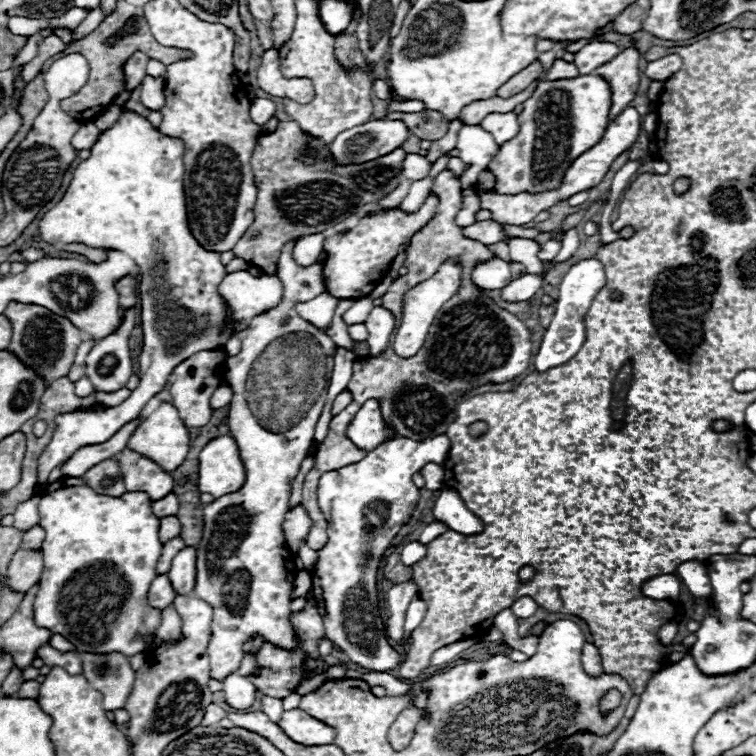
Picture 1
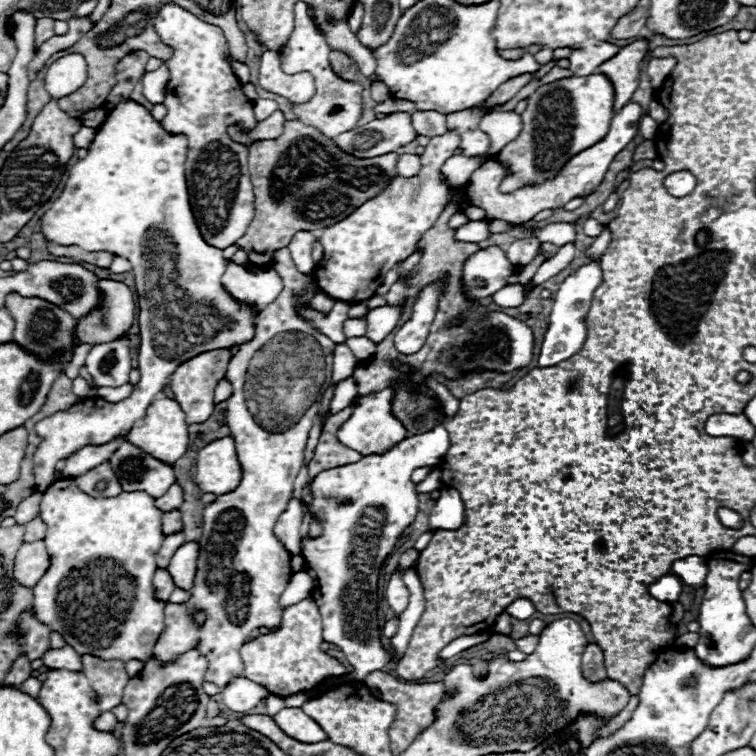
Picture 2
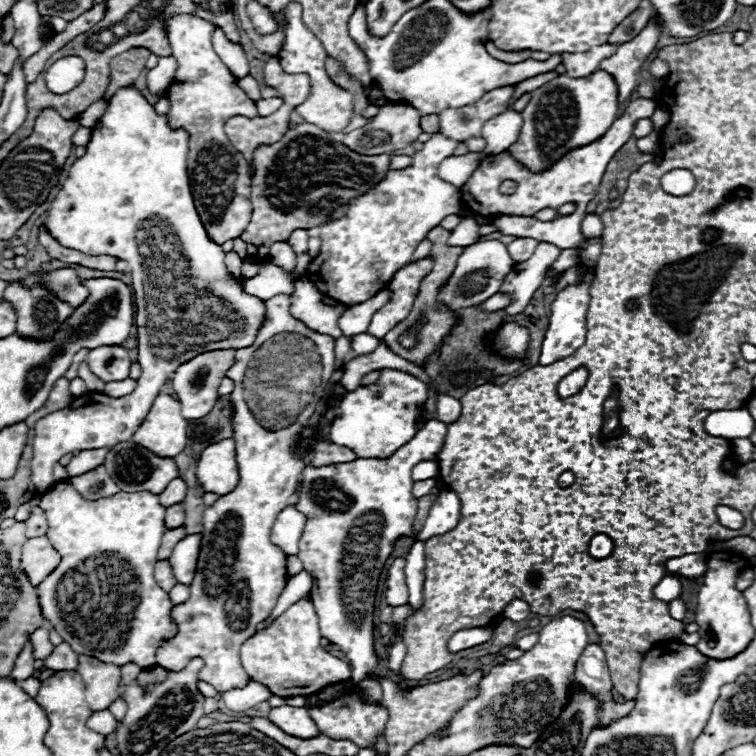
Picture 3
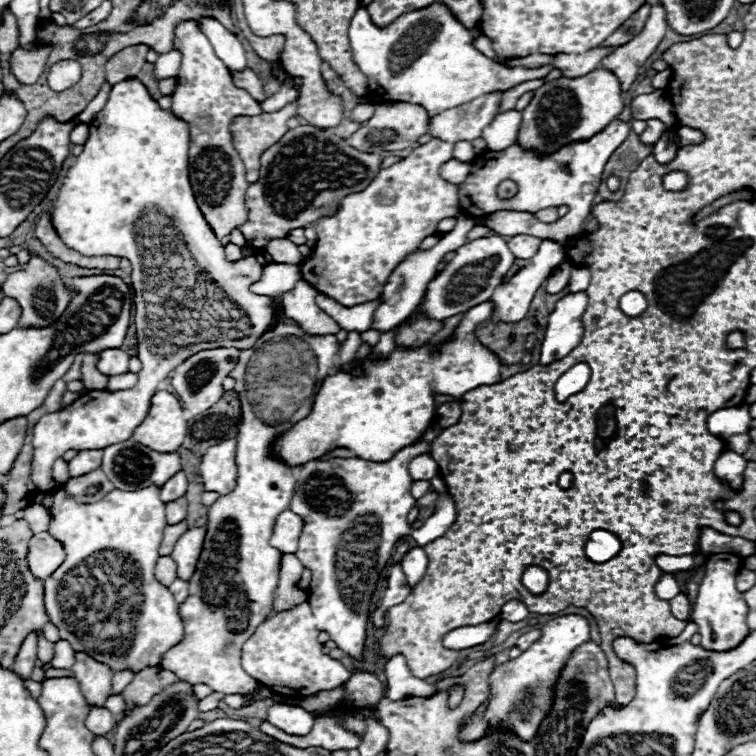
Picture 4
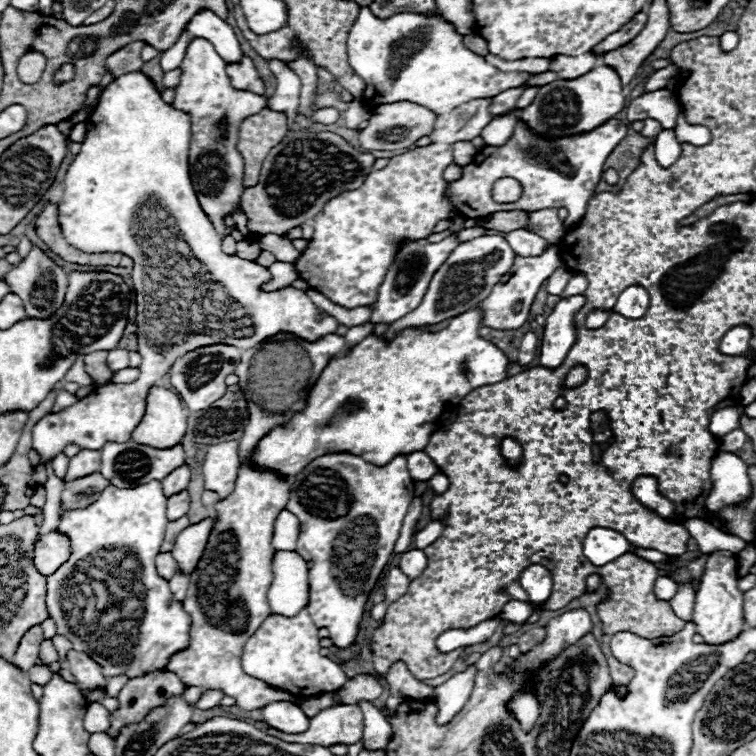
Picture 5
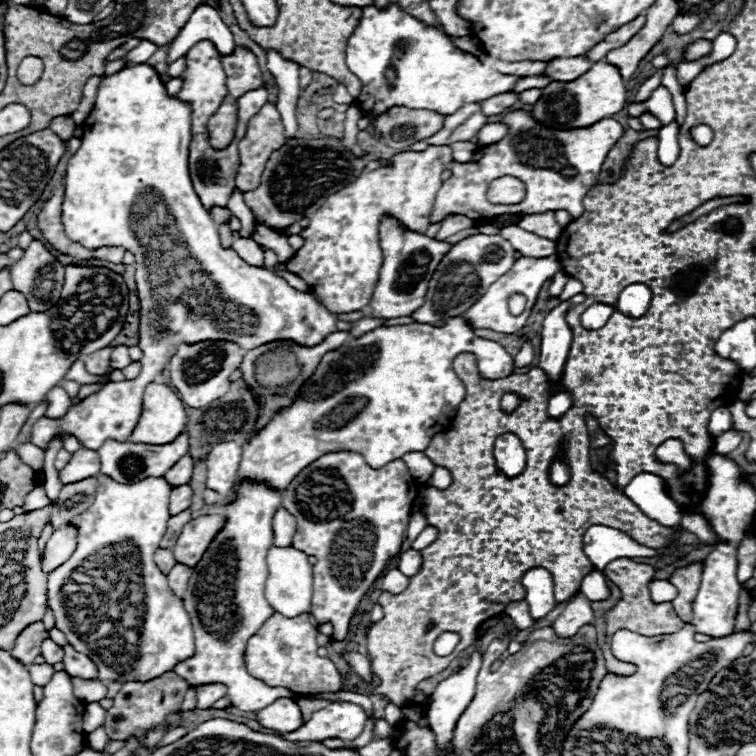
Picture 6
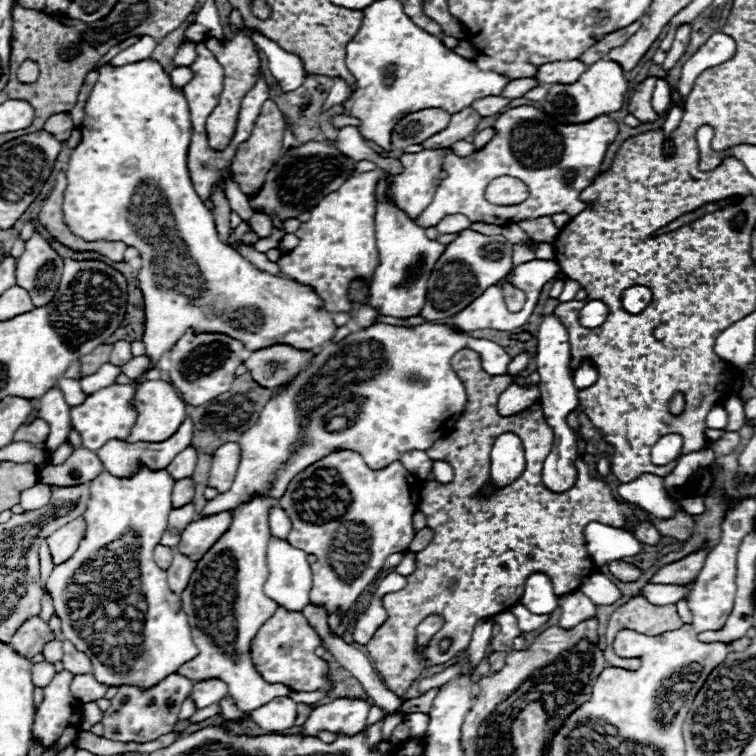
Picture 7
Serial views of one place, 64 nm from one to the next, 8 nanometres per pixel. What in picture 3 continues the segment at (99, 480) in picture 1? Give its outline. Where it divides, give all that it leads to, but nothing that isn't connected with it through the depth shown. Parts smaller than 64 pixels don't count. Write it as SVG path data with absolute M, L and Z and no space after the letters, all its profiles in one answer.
M98 466L98 468L94 468L82 476L70 478L70 484L88 500L106 498L106 496L120 492L118 484L112 480L112 476L106 472L104 466Z

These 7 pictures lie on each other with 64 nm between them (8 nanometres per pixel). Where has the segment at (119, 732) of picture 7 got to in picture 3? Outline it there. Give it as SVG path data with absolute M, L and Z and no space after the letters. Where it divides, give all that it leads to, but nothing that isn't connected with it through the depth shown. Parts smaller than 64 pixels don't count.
M154 666L154 668L146 668L138 674L136 682L138 684L148 684L148 682L162 682L166 678L166 670L160 668L160 666Z

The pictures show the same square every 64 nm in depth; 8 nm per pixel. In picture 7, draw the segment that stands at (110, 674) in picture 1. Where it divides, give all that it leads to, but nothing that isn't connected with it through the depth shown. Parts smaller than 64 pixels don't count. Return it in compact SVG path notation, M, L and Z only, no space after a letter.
M64 640L64 670L72 672L74 676L76 674L90 674L92 672L92 664L90 664L90 658L82 652L78 652L68 640Z

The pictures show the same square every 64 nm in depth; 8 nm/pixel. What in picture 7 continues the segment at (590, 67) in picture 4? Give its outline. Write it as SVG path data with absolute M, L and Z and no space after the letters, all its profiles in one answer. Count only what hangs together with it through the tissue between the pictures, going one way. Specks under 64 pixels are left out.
M564 60L554 64L544 64L538 68L536 80L540 84L572 84L580 78L582 72L586 72L586 64L580 60Z

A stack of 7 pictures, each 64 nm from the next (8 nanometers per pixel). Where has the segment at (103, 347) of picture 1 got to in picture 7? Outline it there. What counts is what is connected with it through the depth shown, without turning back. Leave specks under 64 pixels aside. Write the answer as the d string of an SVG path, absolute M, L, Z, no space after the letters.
M116 342L114 348L112 348L112 354L110 354L110 364L114 366L122 366L122 364L128 364L132 360L132 352L130 352L130 342Z

